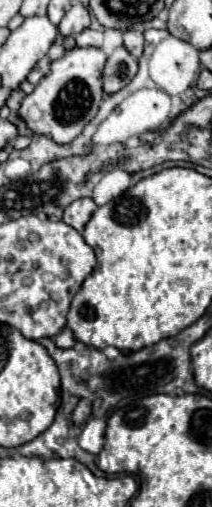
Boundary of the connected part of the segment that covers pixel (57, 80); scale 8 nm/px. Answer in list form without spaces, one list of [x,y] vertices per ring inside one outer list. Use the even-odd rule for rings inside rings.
[[[74,47],[66,51],[62,59],[52,61],[50,75],[46,75],[36,89],[26,95],[20,105],[20,117],[34,133],[52,137],[56,143],[70,143],[82,133],[84,125],[92,121],[102,101],[102,69],[106,63],[106,53],[98,47]]]

